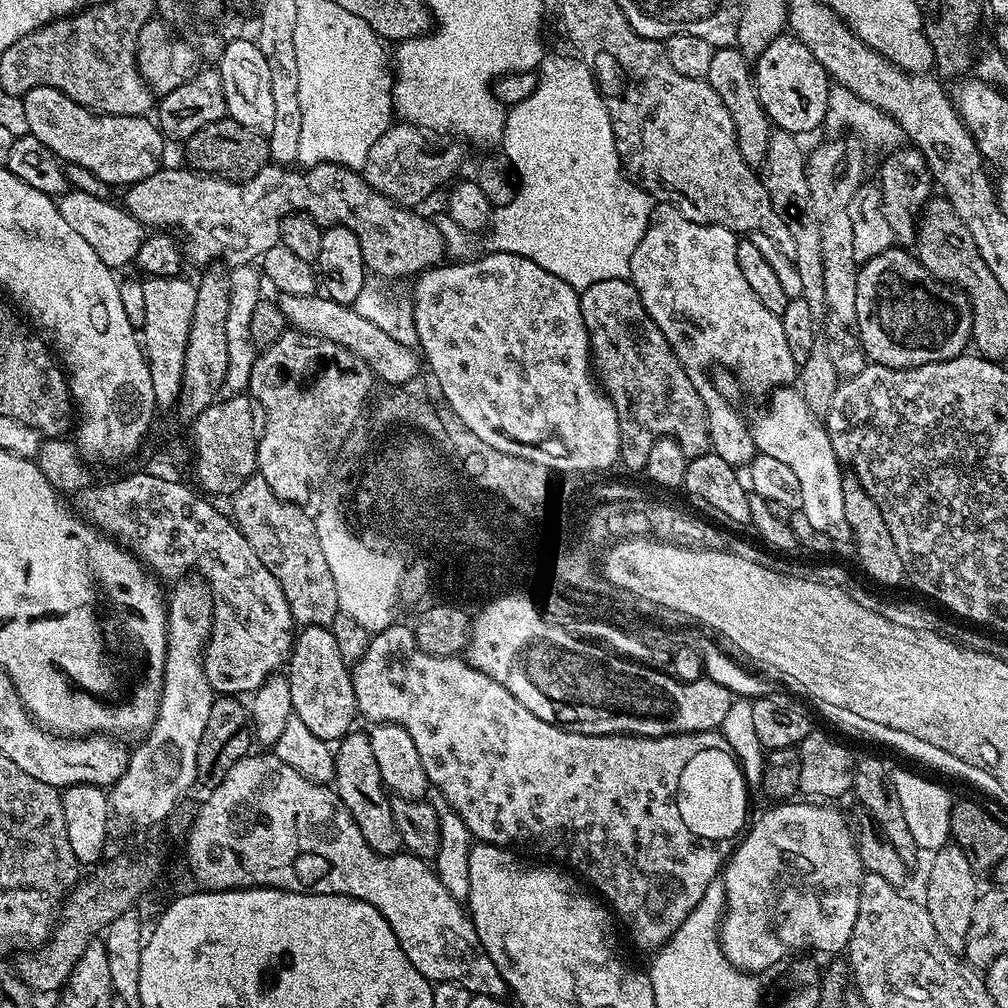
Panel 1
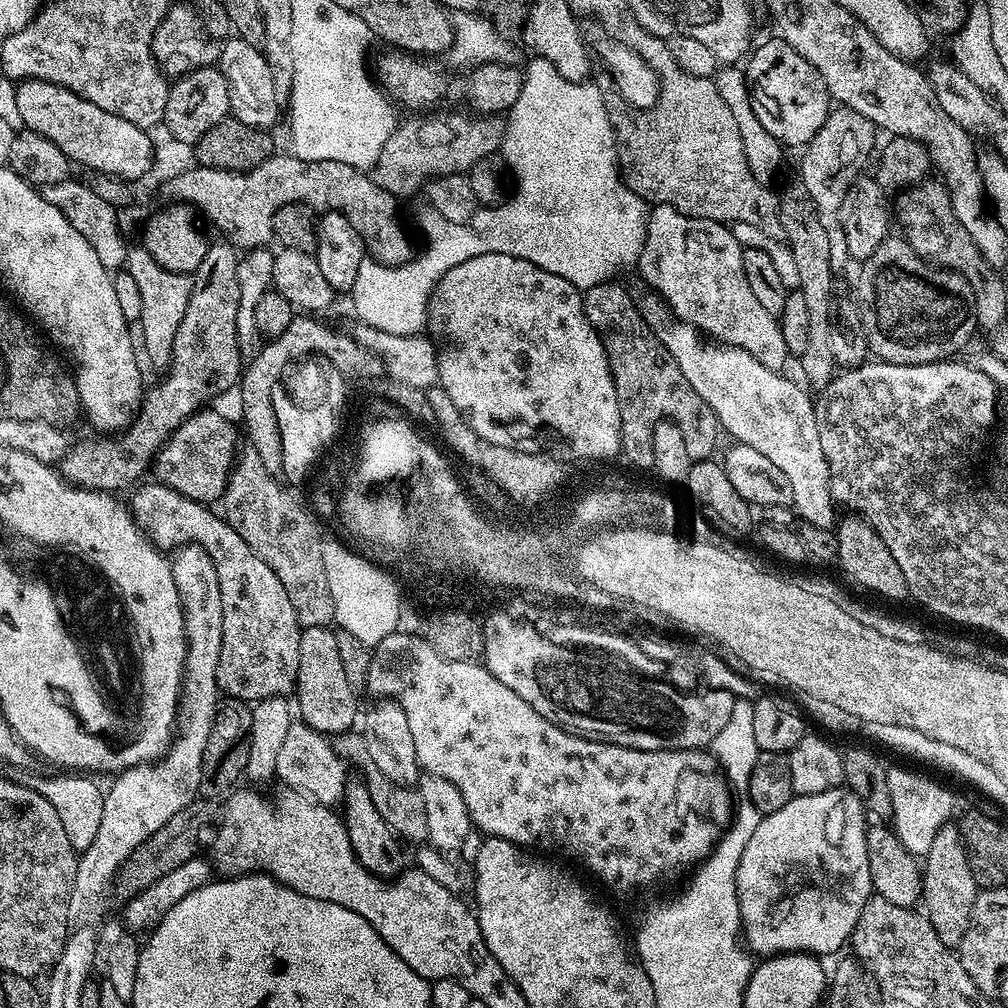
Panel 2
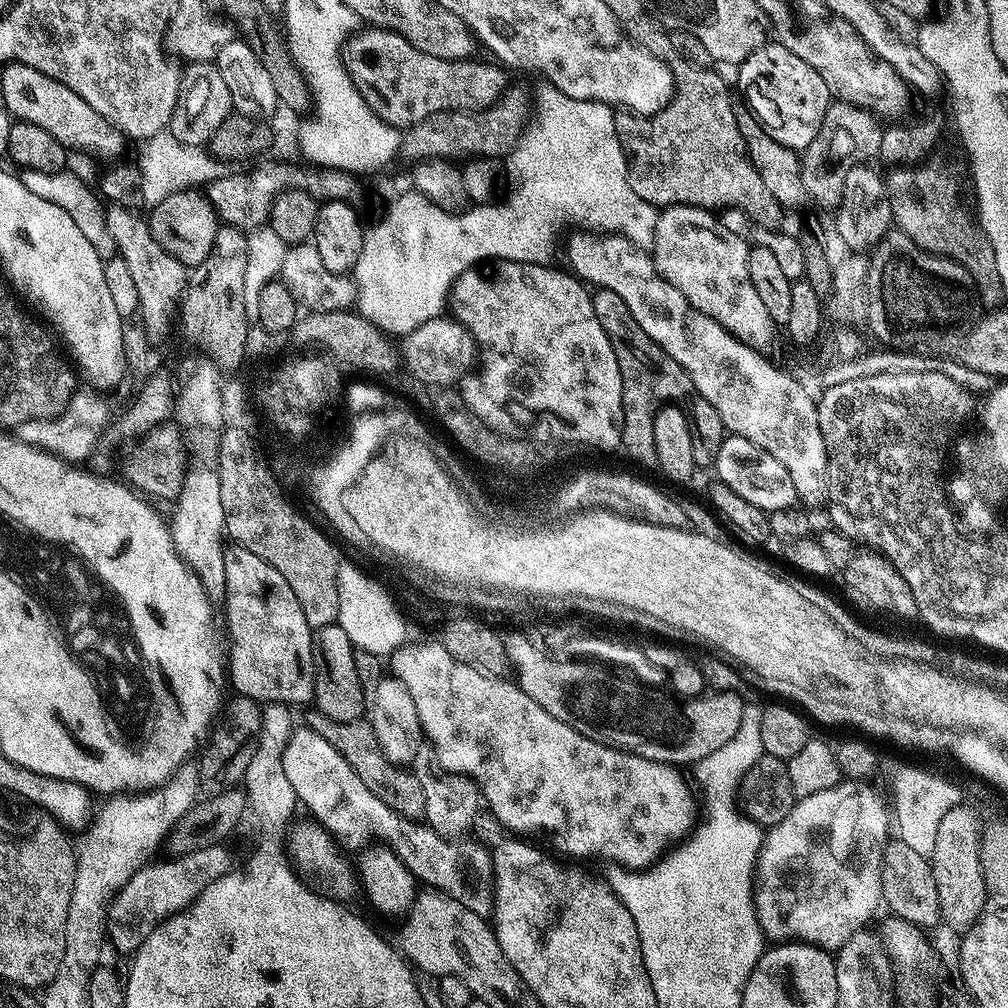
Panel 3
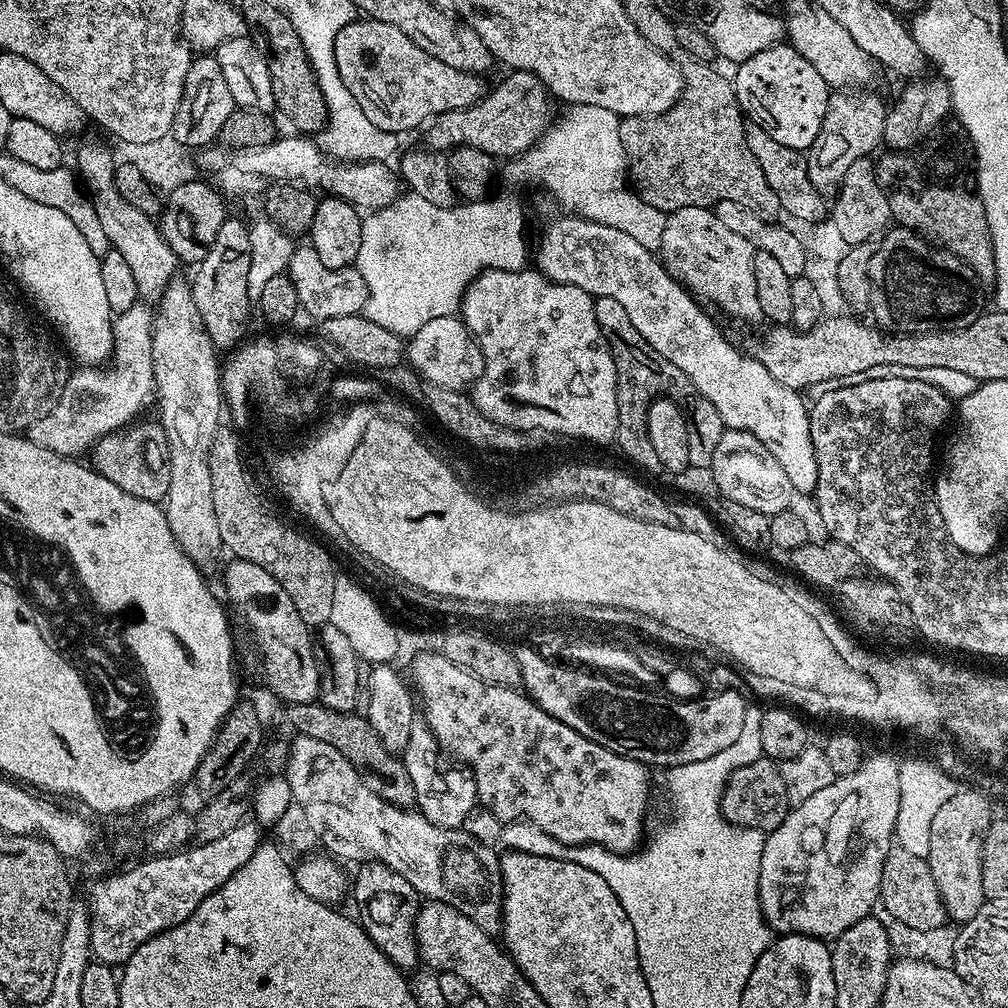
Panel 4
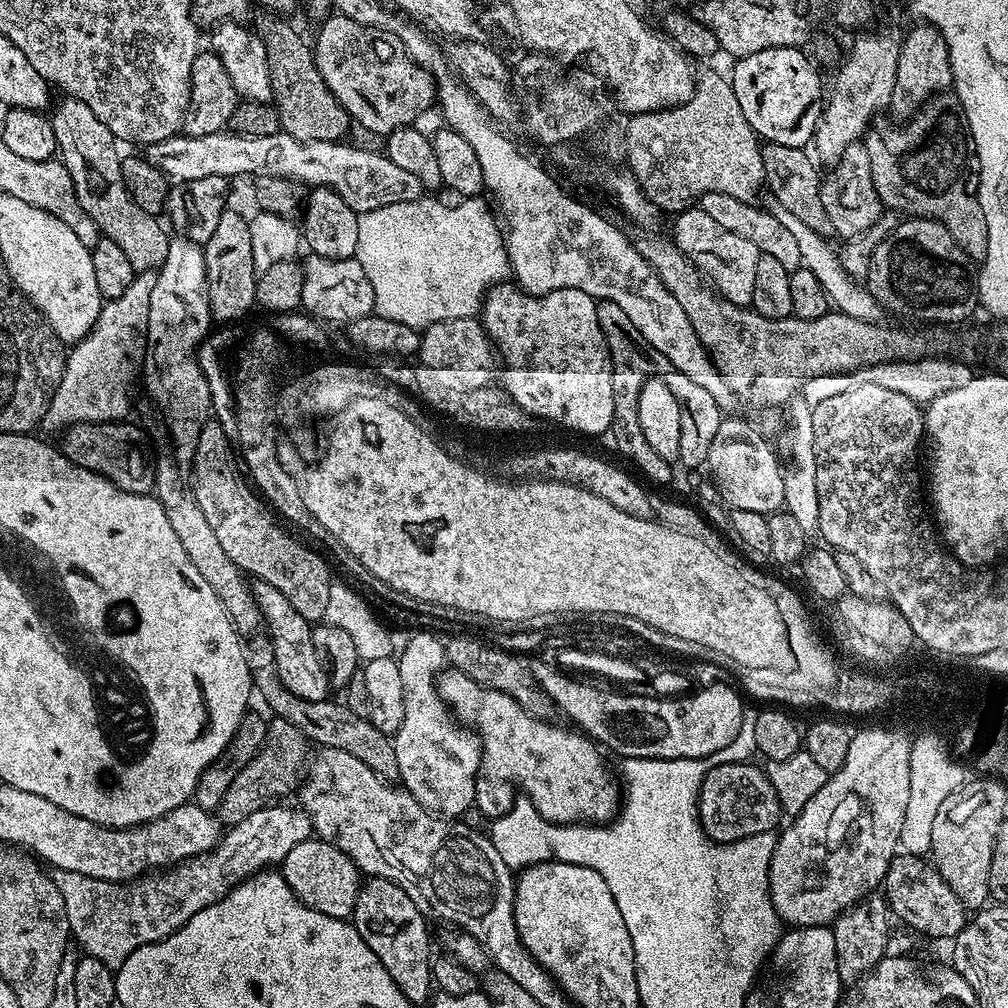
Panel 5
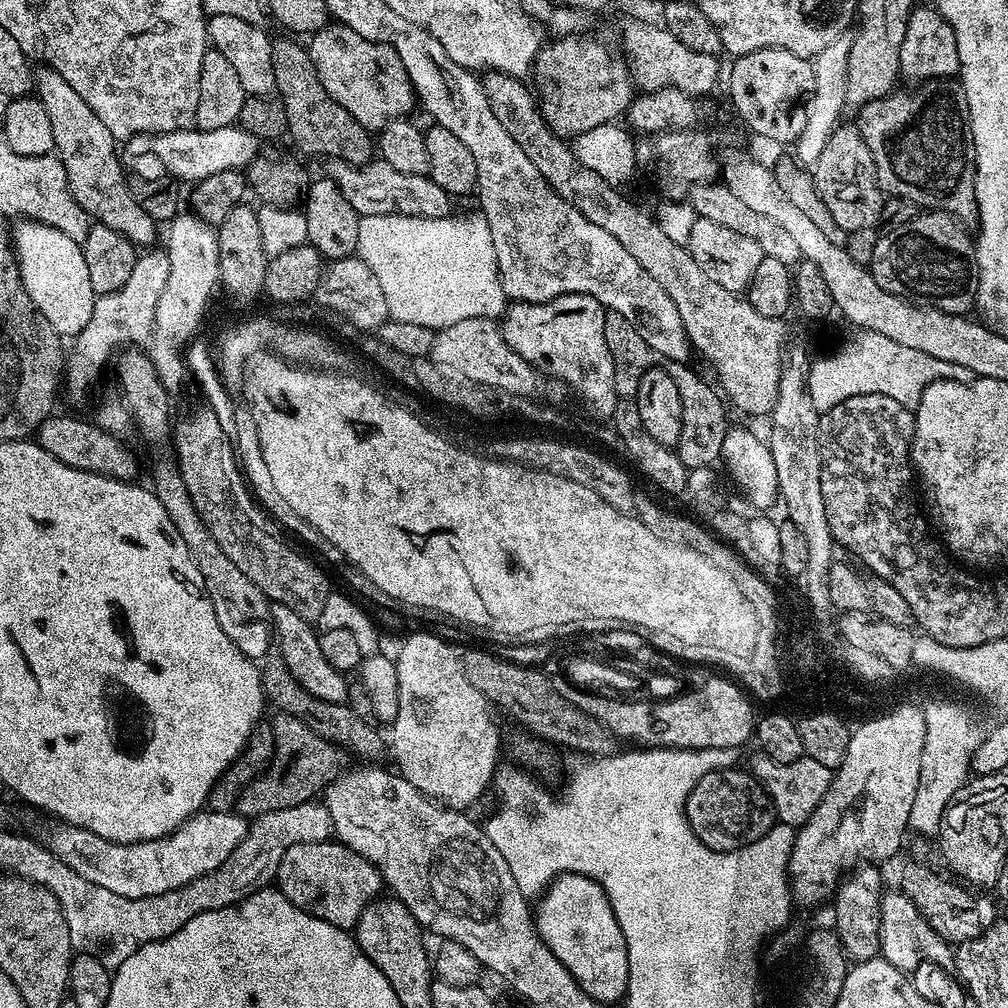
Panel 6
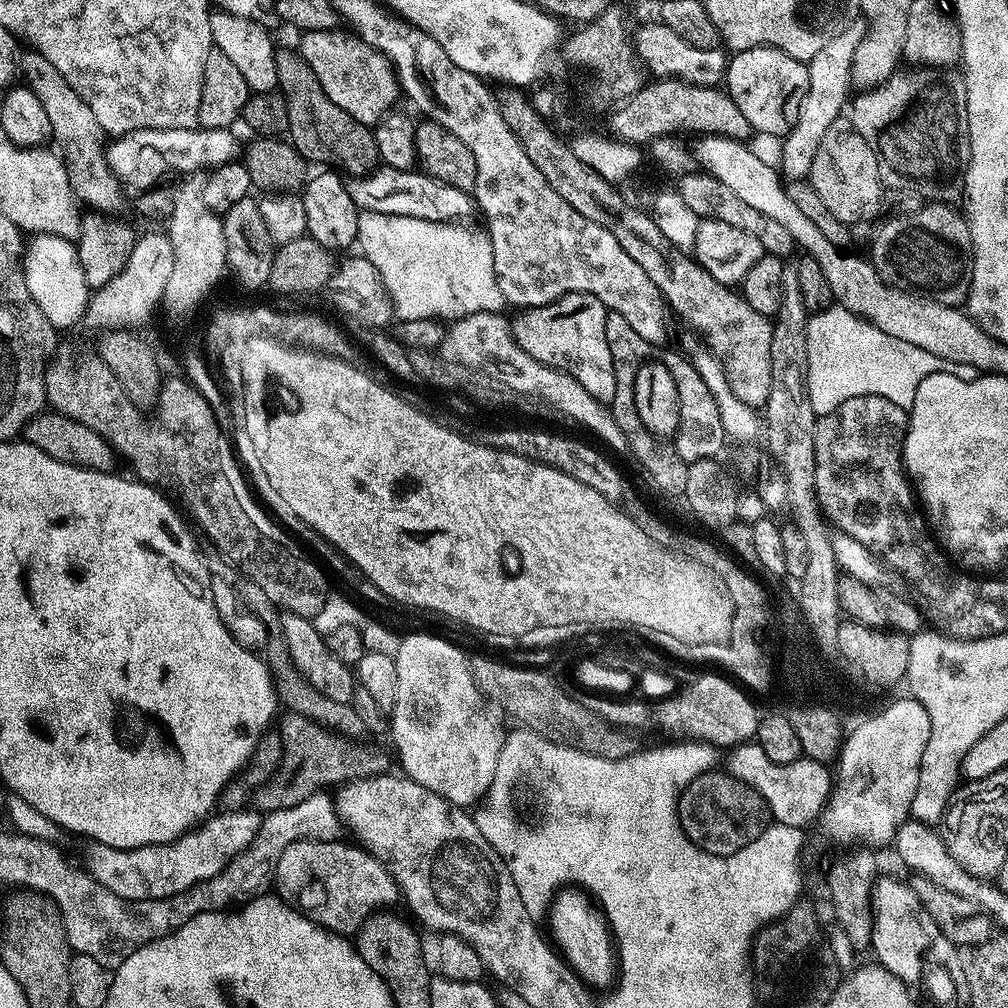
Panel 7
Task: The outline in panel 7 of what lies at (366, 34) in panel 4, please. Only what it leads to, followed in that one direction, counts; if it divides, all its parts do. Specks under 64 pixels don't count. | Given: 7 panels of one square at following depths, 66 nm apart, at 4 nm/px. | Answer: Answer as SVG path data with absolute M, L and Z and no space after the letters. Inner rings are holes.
M333 30L331 32L305 31L298 45L300 57L314 70L314 78L326 90L330 102L342 106L350 118L358 122L375 126L393 111L396 95L401 95L402 89L397 80L396 69L378 49L367 45L360 38L344 32Z

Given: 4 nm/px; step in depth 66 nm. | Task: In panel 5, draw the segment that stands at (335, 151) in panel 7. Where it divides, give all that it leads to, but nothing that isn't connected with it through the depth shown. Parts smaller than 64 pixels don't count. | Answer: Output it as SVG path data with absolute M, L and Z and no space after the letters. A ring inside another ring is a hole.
M267 10L254 23L254 30L264 40L266 62L270 62L271 103L276 105L280 115L280 127L286 134L302 142L340 142L345 139L350 117L345 108L334 98L330 86L322 78L316 65L313 45L308 44L296 33L285 17Z

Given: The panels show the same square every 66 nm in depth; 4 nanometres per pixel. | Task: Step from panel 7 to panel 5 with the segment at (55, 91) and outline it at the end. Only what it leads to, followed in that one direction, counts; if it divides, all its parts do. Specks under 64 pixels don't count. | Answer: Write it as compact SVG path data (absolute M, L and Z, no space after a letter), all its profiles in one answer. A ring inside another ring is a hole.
M65 95L63 99L60 105L57 103L51 109L50 119L54 126L59 159L74 182L78 202L82 202L86 214L94 218L101 237L118 242L126 258L130 258L130 266L138 270L159 269L168 253L170 236L164 233L157 217L146 214L146 210L142 210L142 206L132 200L122 178L122 152L116 149L116 135L106 130L102 122L98 122L94 110L90 110L86 102L70 95Z

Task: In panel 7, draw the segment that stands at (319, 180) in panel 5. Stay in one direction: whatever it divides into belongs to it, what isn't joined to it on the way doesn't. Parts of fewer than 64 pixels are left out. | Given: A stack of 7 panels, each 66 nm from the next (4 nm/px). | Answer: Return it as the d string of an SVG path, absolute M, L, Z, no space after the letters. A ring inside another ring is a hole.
M147 128L146 130L134 130L126 133L125 136L115 137L106 148L109 169L113 175L119 178L121 185L129 189L147 190L159 185L164 176L164 171L168 172L196 172L199 168L205 170L213 169L215 166L227 164L233 159L236 152L236 140L233 133L226 128L183 128L182 130L170 130L169 128ZM383 165L368 177L355 177L348 183L350 198L361 211L394 213L396 216L422 218L423 221L438 223L460 222L476 212L473 197L457 187L450 186L440 179L434 179L418 170L398 171Z

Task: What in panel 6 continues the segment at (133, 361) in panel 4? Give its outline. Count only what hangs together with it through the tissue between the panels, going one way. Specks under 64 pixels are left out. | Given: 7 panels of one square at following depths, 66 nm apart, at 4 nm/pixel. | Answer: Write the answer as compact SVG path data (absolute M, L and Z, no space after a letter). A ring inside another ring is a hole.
M144 250L137 255L134 270L130 270L130 278L126 278L118 290L96 297L90 322L86 322L86 326L71 341L72 348L70 344L66 356L66 382L68 378L70 391L82 392L90 387L99 378L100 368L107 364L109 367L114 353L121 346L140 342L136 340L144 342L151 337L154 310L158 306L158 298L162 296L162 286L166 286L166 277L170 274L167 251L152 251L156 250Z

